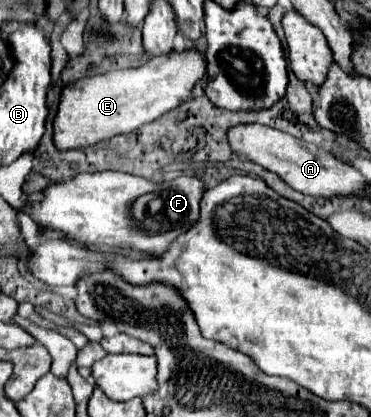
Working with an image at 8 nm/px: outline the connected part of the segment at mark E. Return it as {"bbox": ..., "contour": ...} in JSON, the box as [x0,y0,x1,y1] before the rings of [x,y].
{"bbox":[54,49,204,151],"contour":[[[184,49],[152,57],[138,69],[112,71],[108,75],[74,81],[62,91],[58,115],[54,119],[54,143],[58,149],[68,151],[94,145],[120,133],[132,133],[182,105],[190,97],[194,85],[204,77],[204,55],[198,49]]]}

